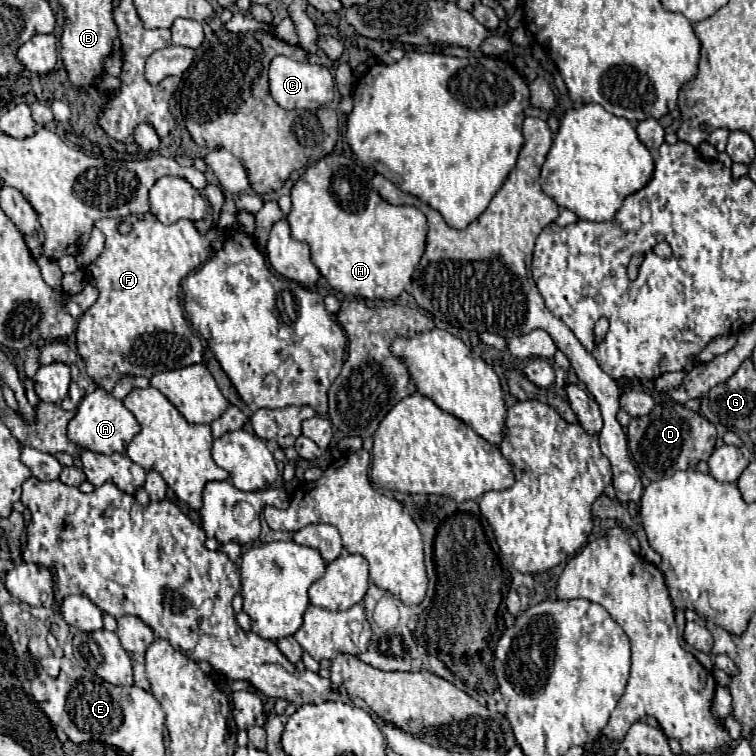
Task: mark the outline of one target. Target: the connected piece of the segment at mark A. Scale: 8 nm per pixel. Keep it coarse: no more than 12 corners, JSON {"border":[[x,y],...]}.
{"border":[[97,388],[87,394],[69,438],[99,454],[125,452],[137,418]]}

